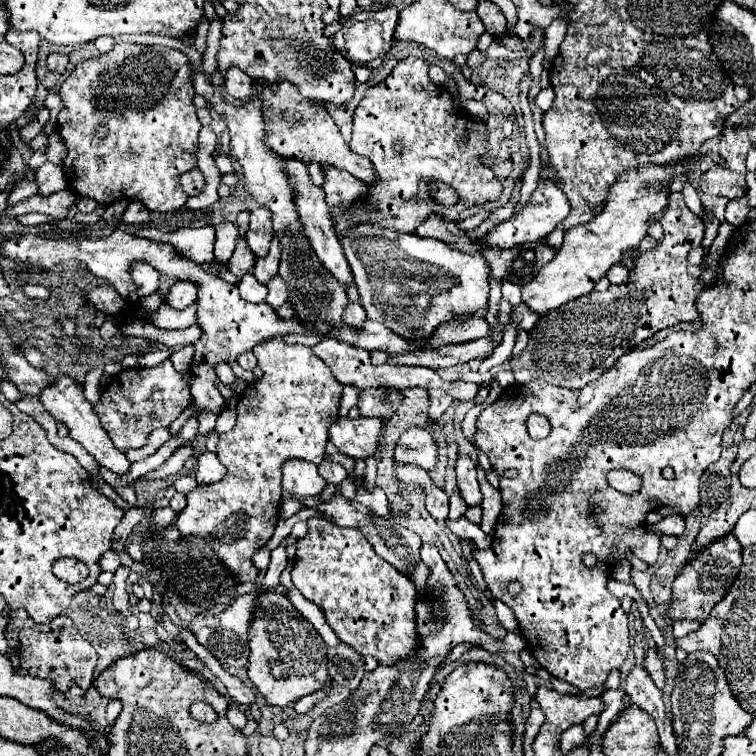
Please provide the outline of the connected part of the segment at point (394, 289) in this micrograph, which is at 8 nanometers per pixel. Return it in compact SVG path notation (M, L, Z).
M372 223L350 225L338 233L354 273L368 319L388 325L402 337L428 337L448 317L476 313L488 301L490 269L482 253L460 253L442 241L398 233Z

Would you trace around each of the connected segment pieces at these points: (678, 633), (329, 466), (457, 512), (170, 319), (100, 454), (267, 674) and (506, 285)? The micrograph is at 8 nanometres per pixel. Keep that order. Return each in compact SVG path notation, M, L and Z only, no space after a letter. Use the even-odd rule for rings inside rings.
M676 621L674 627L672 627L672 635L674 635L674 639L682 639L682 637L686 637L688 633L696 631L698 627L700 627L700 625L698 625L696 621Z
M324 459L324 461L318 465L318 473L320 473L330 485L334 485L334 487L338 487L338 485L348 477L348 471L346 471L342 465L332 463L332 461L328 461L328 459Z
M450 497L450 515L448 515L448 519L452 519L452 521L460 519L466 513L466 509L468 509L468 505L462 497Z
M160 303L158 311L150 317L150 323L154 323L158 329L170 331L170 329L184 329L194 325L196 321L196 305L190 305L188 309L172 309L168 303Z
M68 375L56 377L56 383L50 385L50 387L46 387L46 389L42 391L40 401L42 401L42 405L46 407L46 411L48 411L56 421L62 421L62 423L68 427L68 431L70 431L68 435L70 435L74 441L78 441L90 455L94 455L96 461L98 461L102 467L106 467L108 471L112 471L112 473L116 473L116 475L126 475L126 473L130 471L130 461L126 459L126 455L124 455L122 451L118 451L118 449L112 445L108 433L104 433L104 429L102 429L102 425L100 425L100 419L98 419L96 413L94 413L94 407L86 401L86 397L84 397L84 393L82 393L82 387L80 387L72 377L68 377Z
M266 591L260 595L260 613L252 623L248 641L252 649L248 677L268 705L292 707L300 697L316 693L330 679L326 671L326 643L282 593Z
M504 281L502 283L502 295L504 299L510 303L510 305L520 305L522 303L522 295L520 295L520 285L516 283L510 283L510 281Z

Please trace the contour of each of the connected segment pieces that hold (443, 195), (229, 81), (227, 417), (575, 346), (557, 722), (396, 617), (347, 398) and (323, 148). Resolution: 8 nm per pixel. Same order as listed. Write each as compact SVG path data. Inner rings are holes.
M430 183L430 185L428 185L428 191L430 191L430 197L432 197L436 203L444 205L444 207L456 205L456 203L460 201L458 191L456 191L454 187L450 187L450 185L444 185L444 183Z
M230 69L228 77L224 77L226 91L238 101L248 101L250 93L252 93L250 85L252 85L252 79L244 71L238 71L238 69Z
M226 407L226 409L218 415L216 431L218 431L218 433L226 433L226 431L230 431L234 425L236 425L236 409Z
M670 193L668 209L660 217L660 223L664 227L664 239L654 251L642 253L636 259L636 271L630 273L628 285L610 285L604 293L592 291L540 317L530 331L526 349L510 359L516 383L524 385L540 377L558 387L580 389L608 371L622 353L656 331L680 321L700 321L696 297L712 285L688 275L686 257L692 247L702 243L704 221L686 207L682 193Z
M540 687L536 693L536 699L546 715L544 727L552 735L562 735L568 727L582 723L590 715L600 715L604 711L604 703L600 697L584 699L576 695L564 695L550 691L546 687Z
M308 519L308 533L298 539L296 543L296 557L294 557L294 569L292 569L292 583L294 587L312 603L316 603L326 617L326 623L334 629L336 637L344 643L348 643L352 649L356 649L360 655L372 655L378 659L380 665L396 665L402 659L410 659L414 657L416 649L418 649L418 633L416 633L416 589L412 589L412 581L408 581L408 577L404 577L402 573L396 573L396 569L392 569L392 565L388 565L384 559L376 557L376 553L372 553L372 545L368 545L368 541L364 539L362 533L356 533L356 529L346 529L346 527L336 527L334 523L328 523L324 519Z
M346 385L346 387L344 387L344 393L342 393L338 415L340 415L340 417L348 415L350 407L354 407L356 401L358 401L358 389L352 389L350 385Z
M280 81L276 85L266 85L260 93L262 99L262 115L266 123L266 141L276 153L280 153L286 159L298 159L304 163L326 163L336 169L348 171L356 179L364 183L374 183L376 181L376 171L372 163L356 155L348 143L344 141L338 125L330 117L326 103L324 101L312 101L304 99L296 85L290 81ZM280 109L280 113L276 113Z

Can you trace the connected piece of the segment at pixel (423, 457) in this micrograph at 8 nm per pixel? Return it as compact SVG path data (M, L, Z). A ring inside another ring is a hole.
M410 427L396 443L394 461L398 463L412 463L426 471L434 469L436 465L436 445L428 429Z

